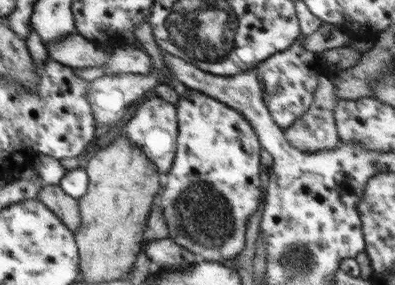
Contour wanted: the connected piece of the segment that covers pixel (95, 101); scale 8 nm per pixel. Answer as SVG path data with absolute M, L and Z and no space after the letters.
M144 19L143 22L139 23L139 26L135 26L132 32L136 37L136 45L151 58L153 69L151 69L149 75L137 75L133 73L109 74L90 81L89 105L91 105L93 117L96 118L97 125L115 126L117 121L125 119L127 109L129 109L133 103L141 101L147 91L151 91L151 89L163 83L165 78L175 77L175 75L169 71L169 67L165 67L165 61L163 61L163 55L161 55L160 52L161 49L154 43L153 31L148 19Z

